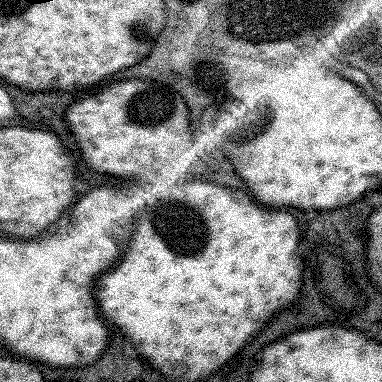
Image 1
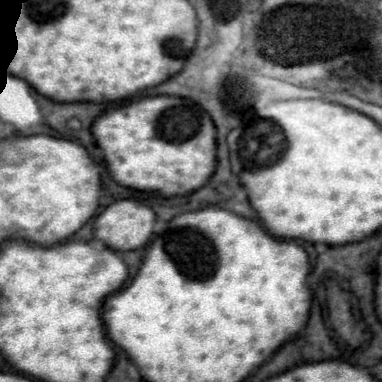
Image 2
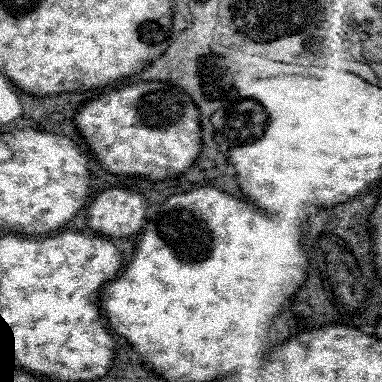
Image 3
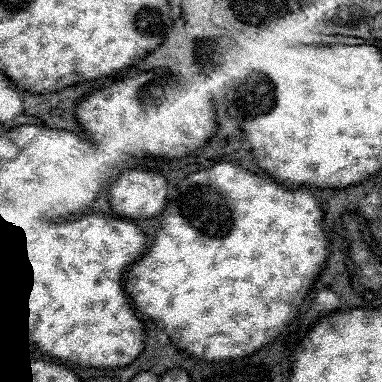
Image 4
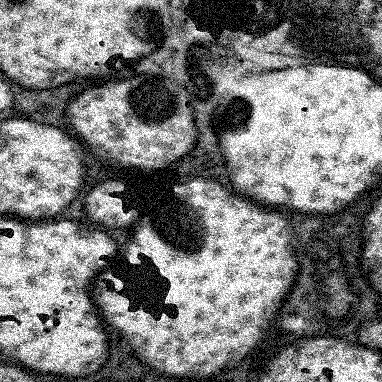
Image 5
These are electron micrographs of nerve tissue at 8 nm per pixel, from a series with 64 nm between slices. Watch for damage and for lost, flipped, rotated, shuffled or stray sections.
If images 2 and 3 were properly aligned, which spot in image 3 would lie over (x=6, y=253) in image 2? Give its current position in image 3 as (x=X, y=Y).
(x=0, y=250)

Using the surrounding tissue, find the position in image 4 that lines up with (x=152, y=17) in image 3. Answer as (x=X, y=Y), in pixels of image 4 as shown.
(x=148, y=7)

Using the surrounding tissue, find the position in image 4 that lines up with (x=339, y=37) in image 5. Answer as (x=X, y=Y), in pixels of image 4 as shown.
(x=351, y=7)

